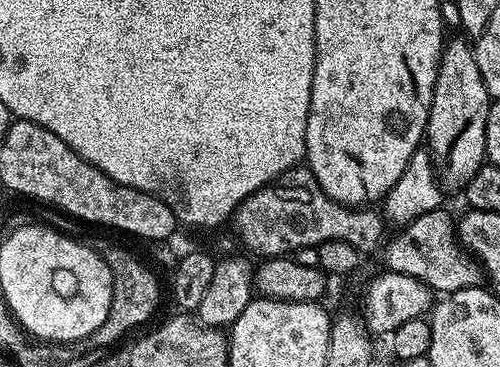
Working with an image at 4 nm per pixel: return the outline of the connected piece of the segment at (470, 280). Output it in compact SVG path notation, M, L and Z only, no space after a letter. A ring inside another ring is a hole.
M448 209L432 210L423 216L419 216L408 226L400 231L401 234L385 250L385 262L390 271L403 276L415 276L423 284L427 284L430 290L440 292L442 295L453 294L456 290L480 287L483 282L483 272L468 253L463 249L455 231L454 219L449 219Z

